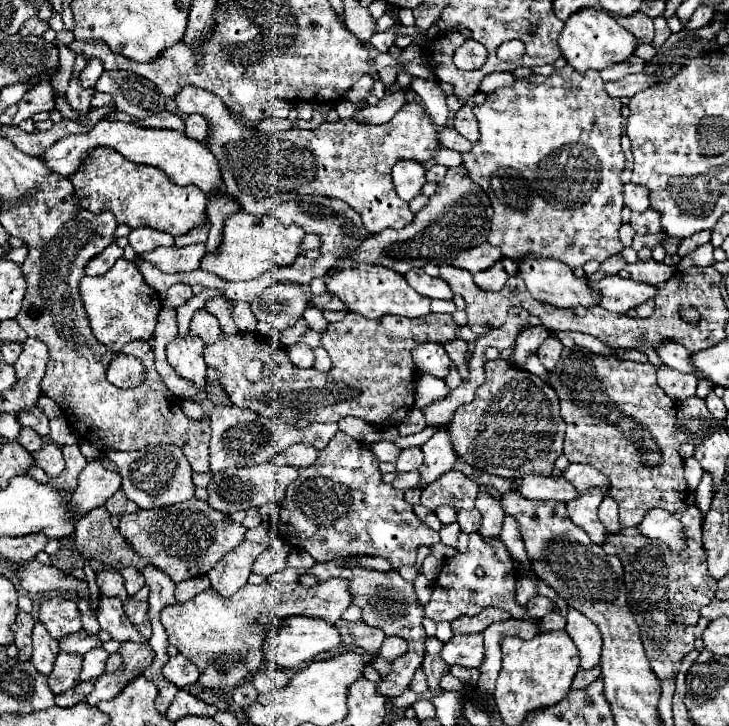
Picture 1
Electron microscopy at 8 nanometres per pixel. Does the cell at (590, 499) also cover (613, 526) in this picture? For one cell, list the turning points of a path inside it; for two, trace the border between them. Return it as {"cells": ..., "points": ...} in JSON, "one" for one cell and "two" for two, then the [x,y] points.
{"cells":"two","points":[[604,495],[604,500],[598,509],[598,517],[608,533]]}

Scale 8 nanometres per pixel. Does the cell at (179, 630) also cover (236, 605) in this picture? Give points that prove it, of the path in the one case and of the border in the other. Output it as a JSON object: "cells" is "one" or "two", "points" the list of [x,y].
{"cells":"one","points":[[208,624]]}

